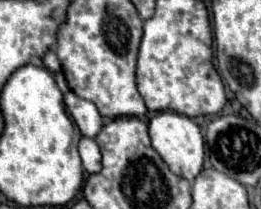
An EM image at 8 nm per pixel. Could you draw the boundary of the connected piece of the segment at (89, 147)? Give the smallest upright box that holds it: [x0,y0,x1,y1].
[78,137,102,175]

